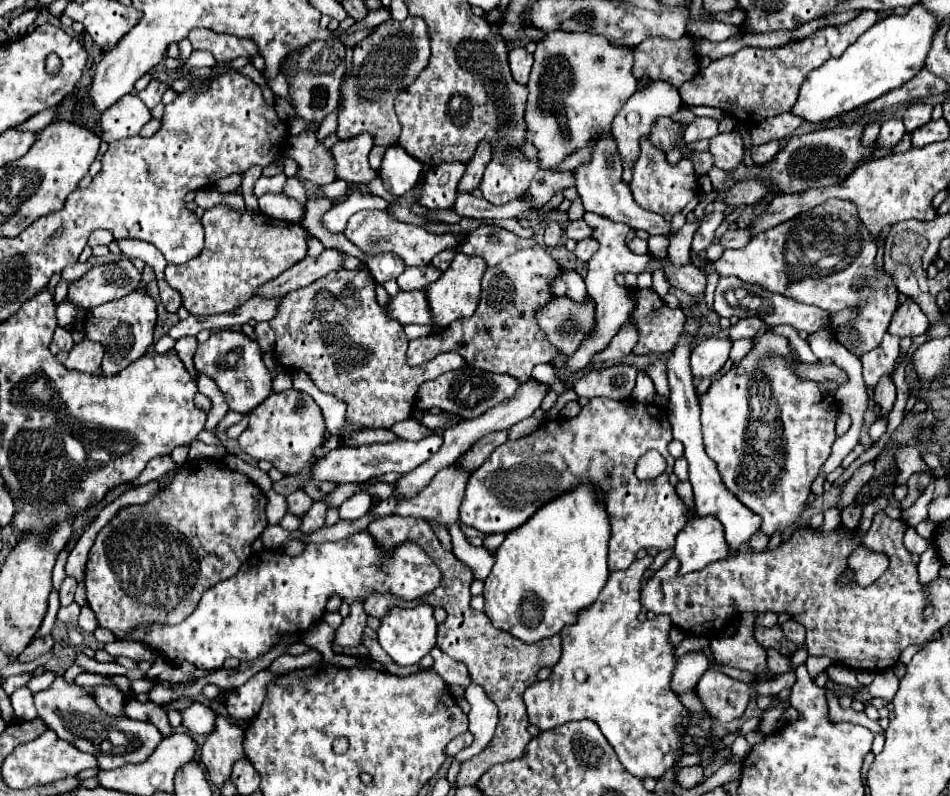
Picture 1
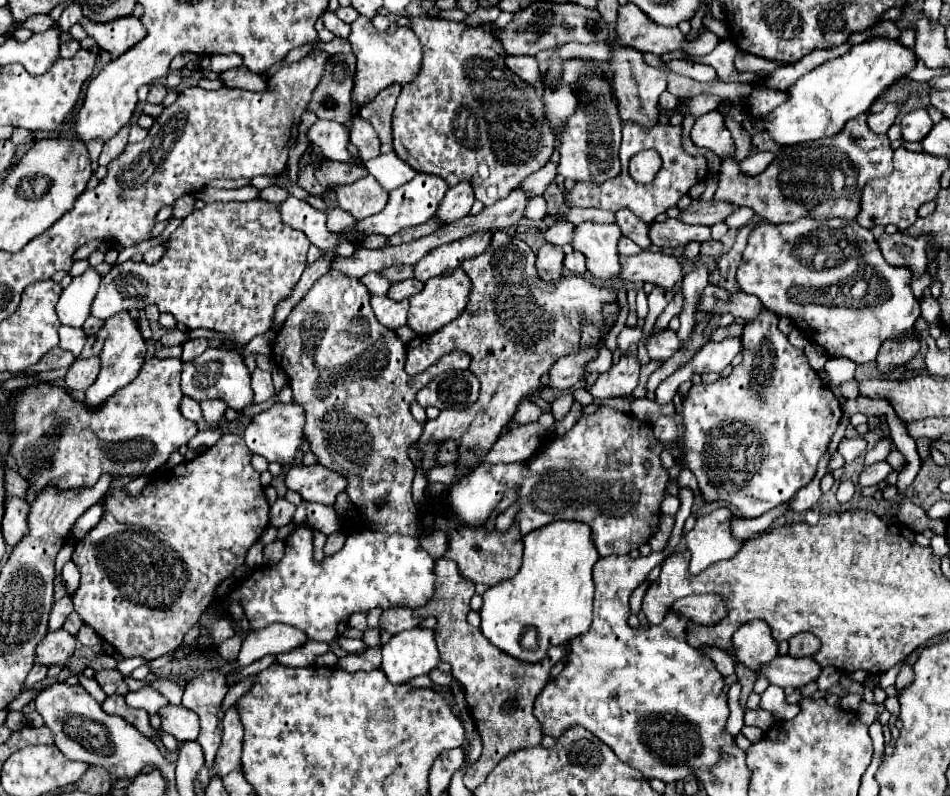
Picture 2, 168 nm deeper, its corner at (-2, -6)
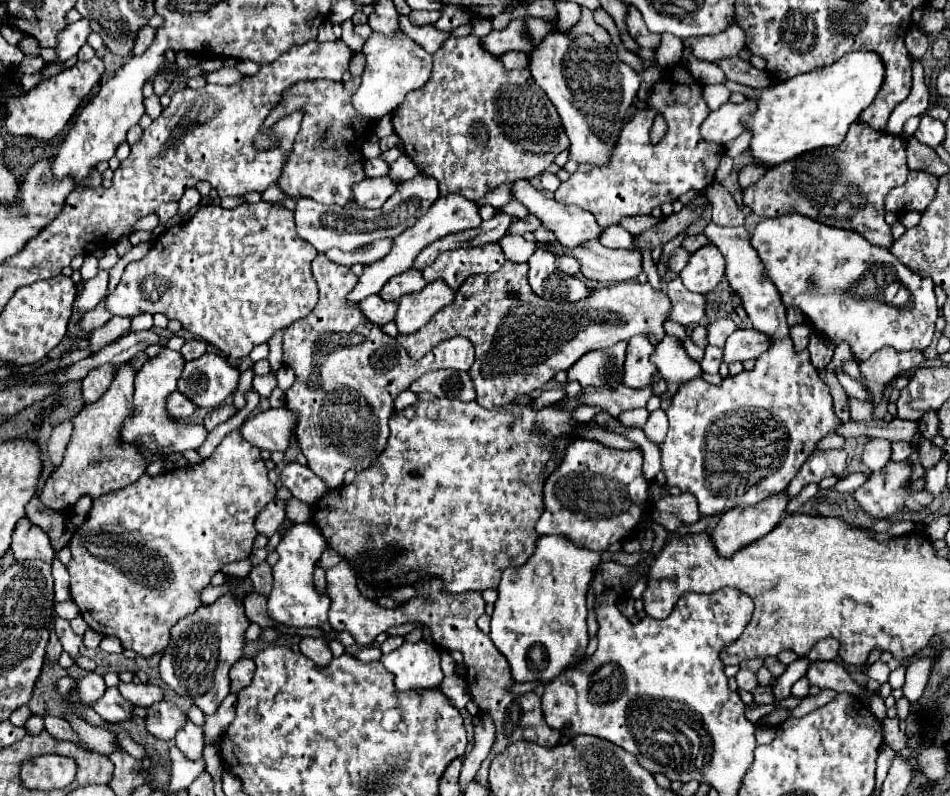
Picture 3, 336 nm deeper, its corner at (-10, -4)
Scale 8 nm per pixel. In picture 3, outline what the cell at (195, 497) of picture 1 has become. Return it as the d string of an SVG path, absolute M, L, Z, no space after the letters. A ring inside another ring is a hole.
M238 430L230 432L220 446L212 452L210 458L206 458L202 464L196 466L186 466L186 468L176 468L158 476L140 476L134 484L122 488L122 490L114 490L110 494L104 494L100 498L94 498L92 502L92 510L88 512L84 524L74 532L72 540L70 540L70 552L72 552L72 560L66 564L66 570L70 574L70 594L72 600L76 602L76 606L80 608L82 618L88 622L88 626L102 634L102 636L116 636L120 638L122 646L128 650L134 650L138 656L150 658L154 654L160 654L166 648L166 642L170 642L170 626L174 626L174 622L178 622L178 618L194 612L202 602L198 592L210 584L210 578L224 566L236 560L244 560L250 556L252 552L252 542L256 538L256 530L254 530L254 518L258 516L258 512L274 498L276 494L276 486L268 480L268 468L266 462L260 456L260 450L256 446L250 446Z

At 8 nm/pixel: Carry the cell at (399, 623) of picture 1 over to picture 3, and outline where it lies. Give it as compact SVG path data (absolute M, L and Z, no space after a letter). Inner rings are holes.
M424 640L416 644L404 642L398 650L382 654L380 660L394 674L398 692L438 688L444 676L440 670L440 654Z

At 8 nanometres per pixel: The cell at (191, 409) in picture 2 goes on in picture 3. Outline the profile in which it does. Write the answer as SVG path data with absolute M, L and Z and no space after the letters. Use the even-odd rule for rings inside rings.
M174 392L174 394L170 394L170 396L166 398L166 410L168 410L168 414L174 416L174 418L186 418L186 416L192 416L192 414L194 414L196 406L194 406L186 396Z

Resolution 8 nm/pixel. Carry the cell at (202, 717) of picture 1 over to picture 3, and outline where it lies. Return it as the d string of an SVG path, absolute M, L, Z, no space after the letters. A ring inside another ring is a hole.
M156 702L146 708L146 730L160 740L172 740L174 734L186 722L186 714L182 714L172 702Z

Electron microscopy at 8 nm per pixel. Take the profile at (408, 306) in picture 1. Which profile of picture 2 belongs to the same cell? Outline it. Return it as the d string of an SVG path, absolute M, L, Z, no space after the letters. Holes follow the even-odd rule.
M372 296L370 300L374 314L378 318L380 324L384 324L386 328L400 328L408 322L408 300L392 300L388 296Z

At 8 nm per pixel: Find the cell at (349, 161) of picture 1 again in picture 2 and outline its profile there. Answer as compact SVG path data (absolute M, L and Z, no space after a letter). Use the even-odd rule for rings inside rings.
M356 118L350 130L350 142L358 148L358 156L362 160L376 158L380 154L380 140L370 124L366 124L362 118Z

